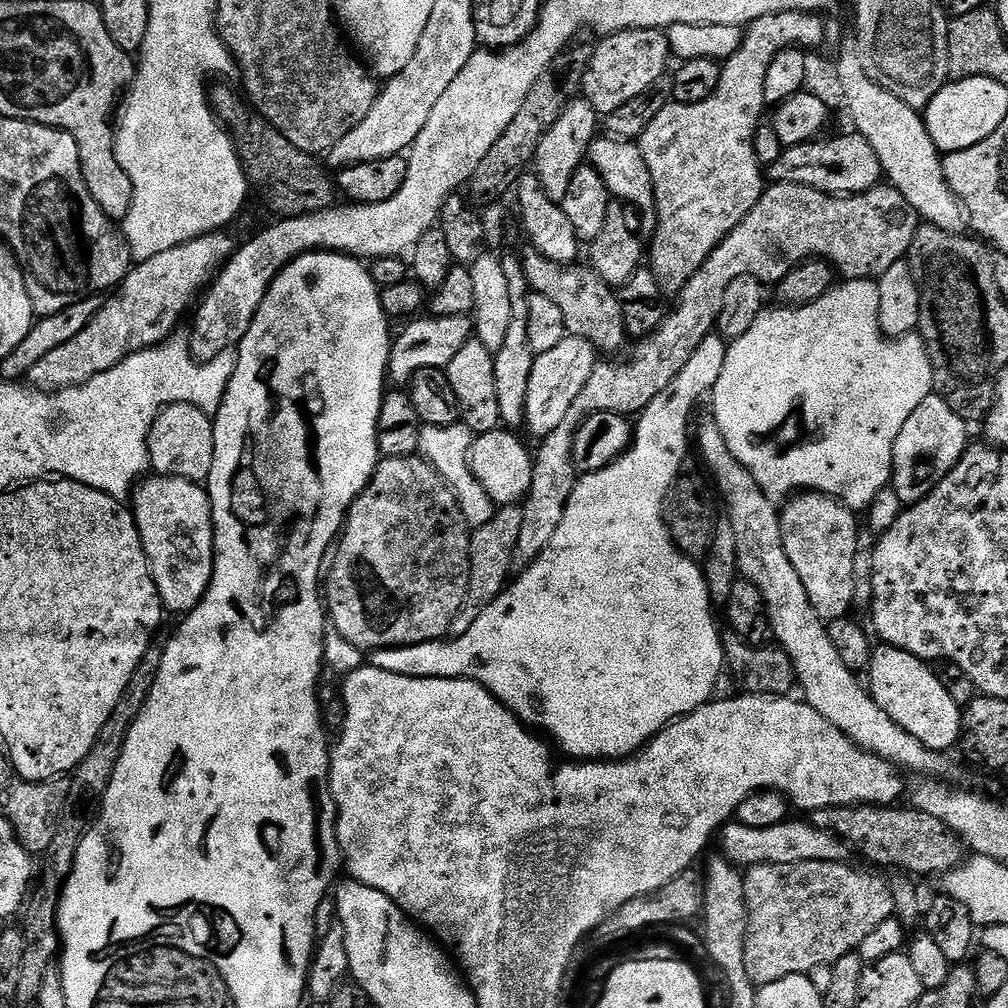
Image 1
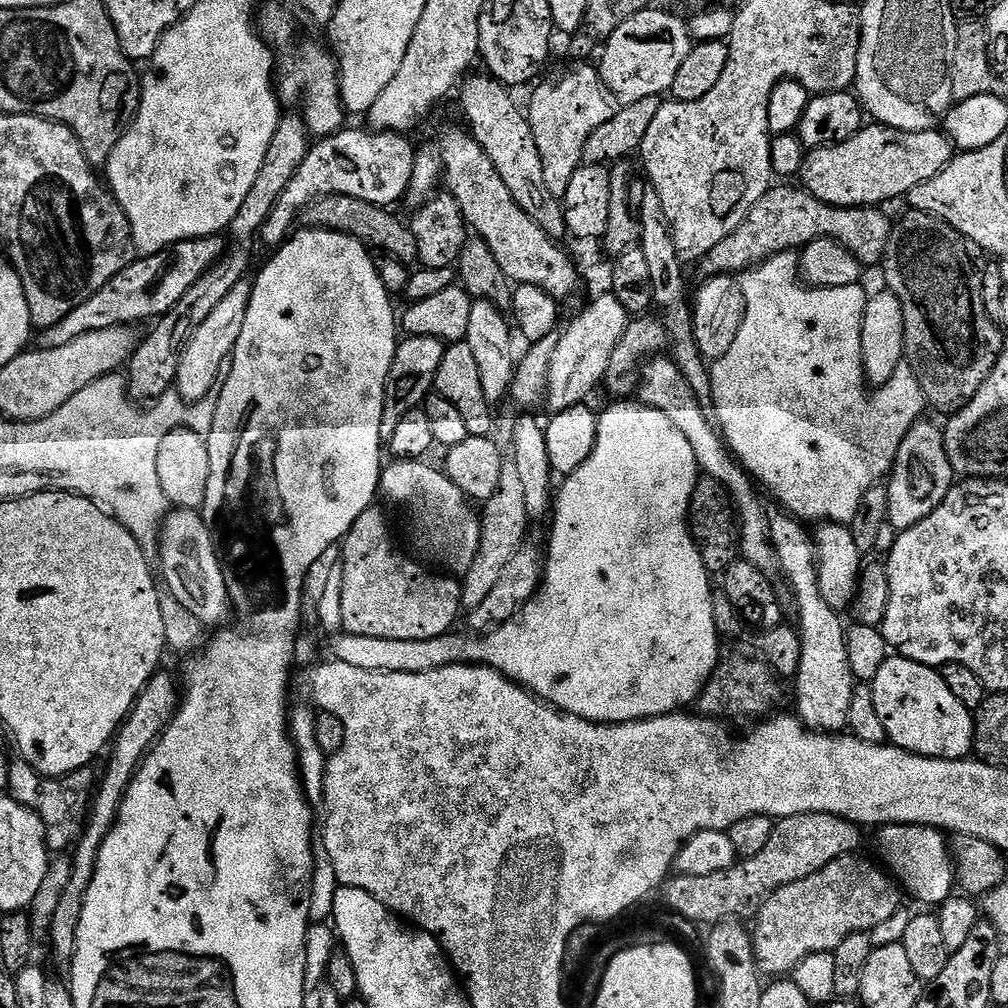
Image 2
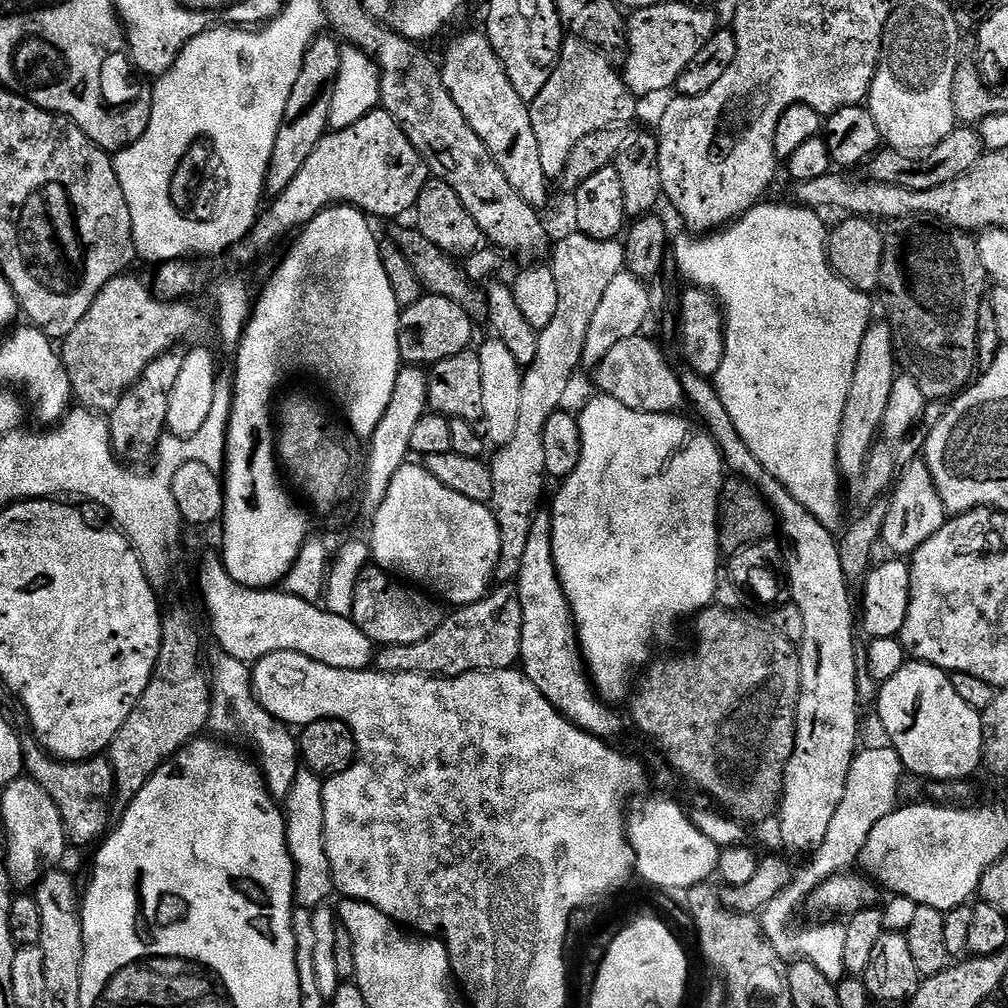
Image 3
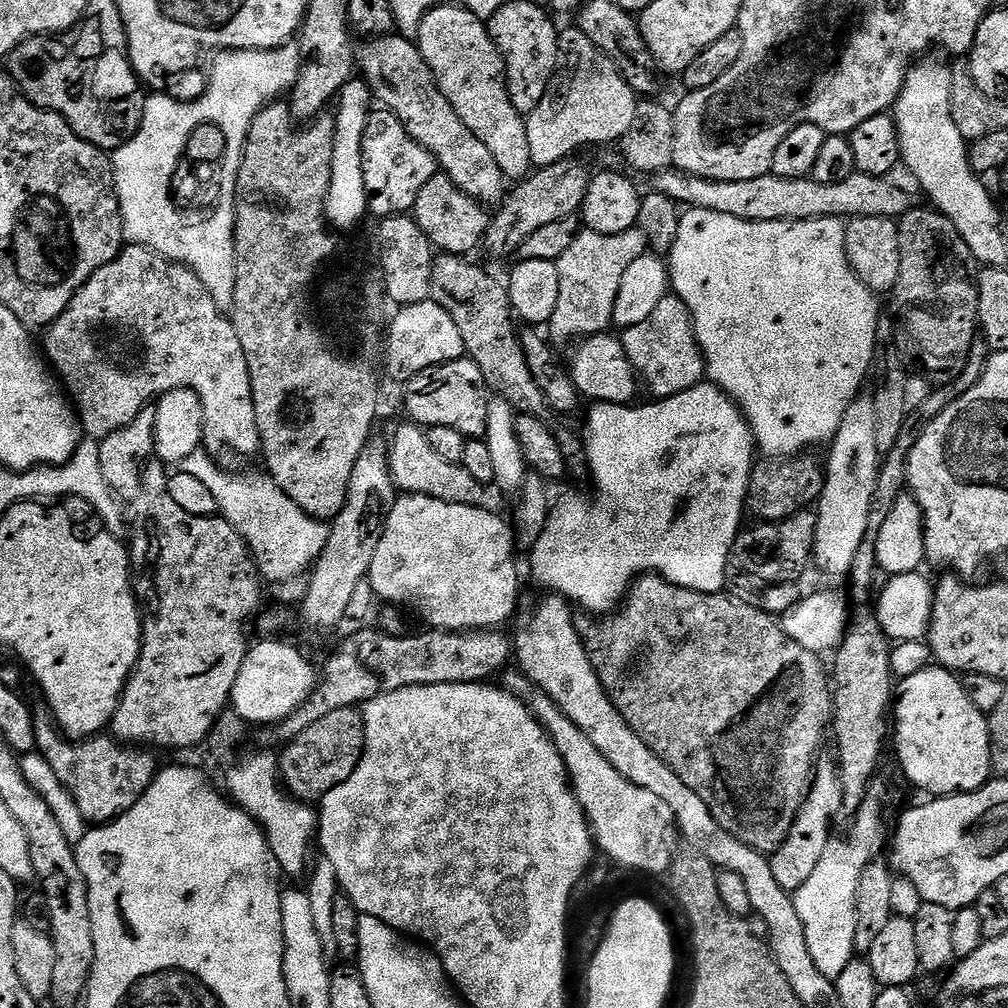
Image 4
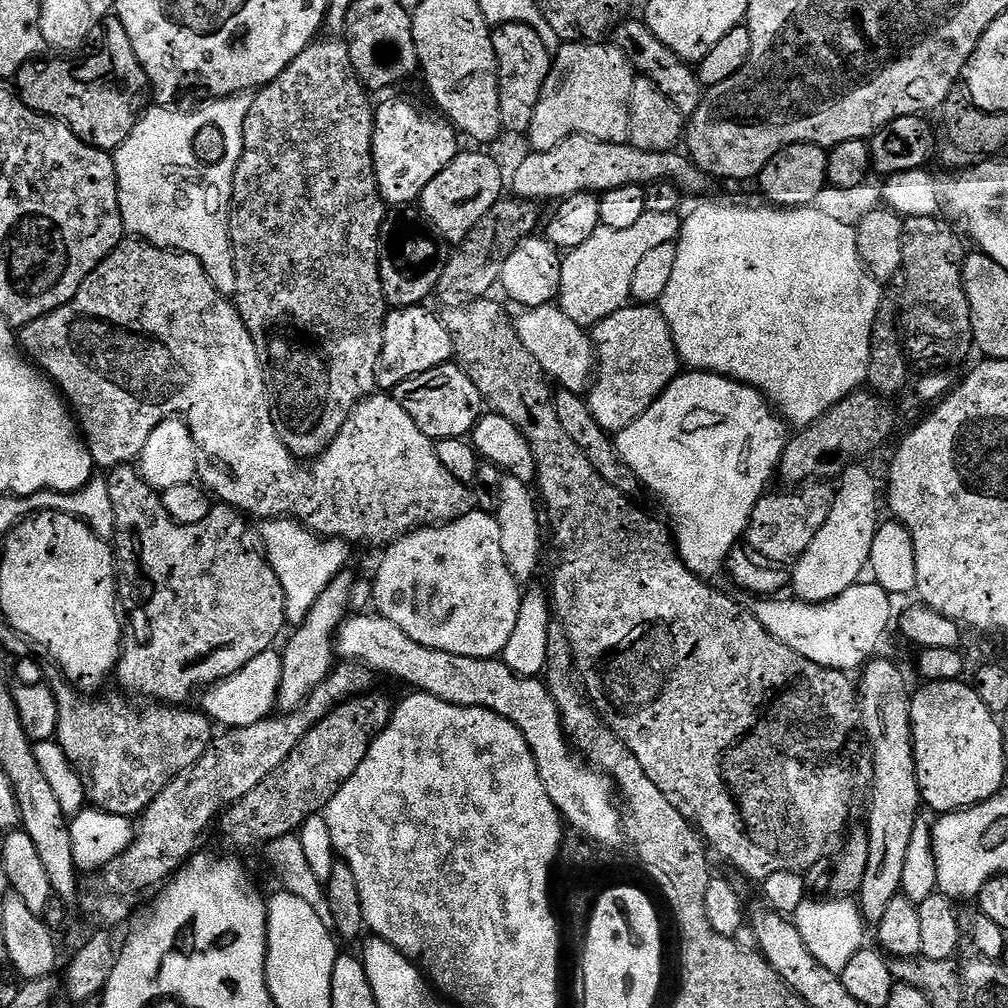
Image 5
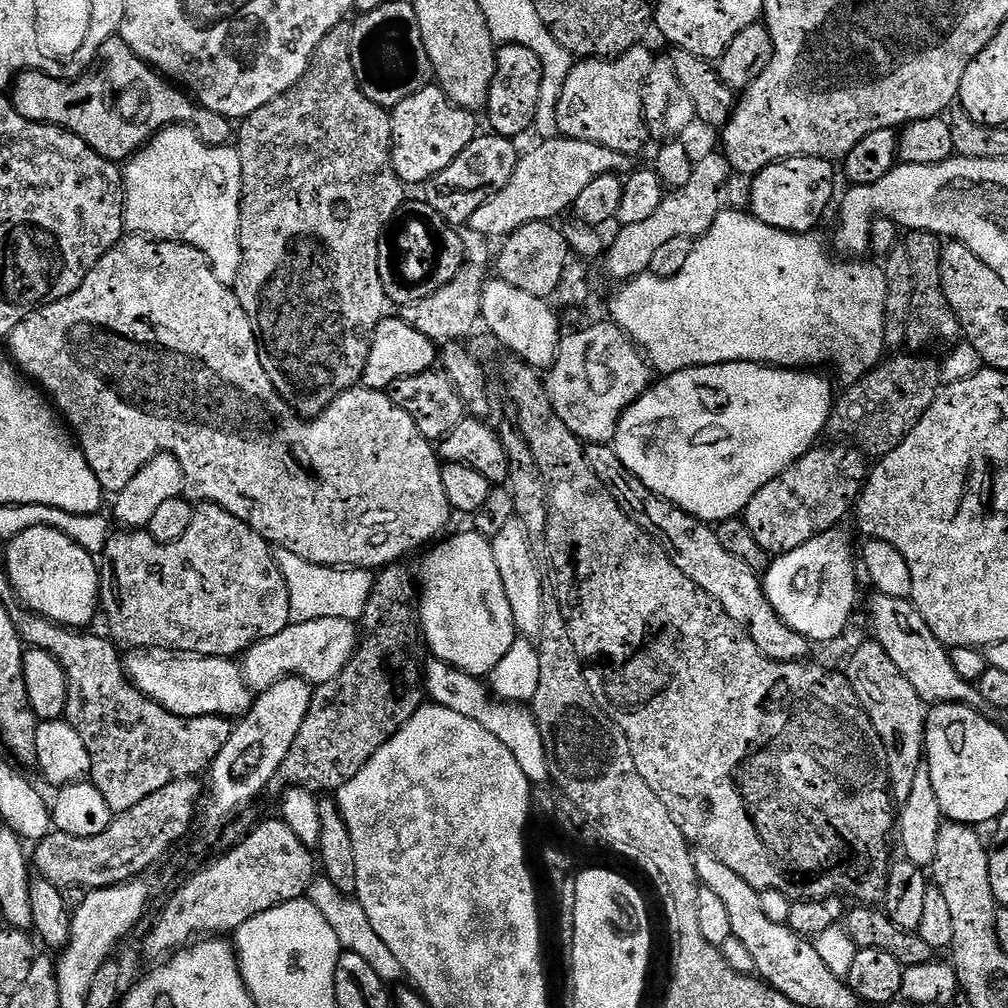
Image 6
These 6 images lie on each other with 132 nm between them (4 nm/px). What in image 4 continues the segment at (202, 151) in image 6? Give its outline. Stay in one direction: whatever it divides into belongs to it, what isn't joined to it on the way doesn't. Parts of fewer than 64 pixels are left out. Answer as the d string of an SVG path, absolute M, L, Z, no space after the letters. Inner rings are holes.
M289 42L282 48L270 50L224 50L215 60L208 89L197 100L183 104L172 96L149 95L144 101L144 117L138 134L134 134L134 138L121 148L115 149L110 159L127 243L142 244L151 252L165 256L173 264L186 265L200 279L216 305L222 310L228 310L234 302L236 277L236 208L228 208L228 212L224 212L224 220L216 220L212 228L184 228L184 224L180 224L180 220L172 216L172 208L168 208L168 176L172 176L172 164L176 164L176 156L180 156L180 148L184 148L184 132L188 132L192 124L216 124L212 126L219 132L228 132L228 148L244 148L248 131L257 114L269 104L279 101L283 97L280 95L283 92L285 95L296 83L300 73L300 49L295 43Z

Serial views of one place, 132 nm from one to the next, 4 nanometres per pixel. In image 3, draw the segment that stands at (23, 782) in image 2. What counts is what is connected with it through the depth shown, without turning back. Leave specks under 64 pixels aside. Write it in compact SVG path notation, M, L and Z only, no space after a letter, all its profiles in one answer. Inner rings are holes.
M32 742L24 749L24 770L27 779L38 782L38 786L42 786L42 790L46 790L50 798L54 798L62 814L64 834L69 845L77 844L78 847L84 848L87 844L95 845L101 839L109 827L108 804L110 808L116 791L112 764L108 759L93 758L75 762L57 760L45 748L40 747L39 743Z

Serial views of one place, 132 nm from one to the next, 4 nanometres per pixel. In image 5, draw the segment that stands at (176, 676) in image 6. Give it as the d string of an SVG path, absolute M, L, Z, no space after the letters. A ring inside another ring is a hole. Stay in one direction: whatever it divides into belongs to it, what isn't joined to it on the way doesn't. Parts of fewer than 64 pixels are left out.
M279 651L263 652L258 654L258 658L246 662L246 666L242 666L242 670L238 670L238 674L211 685L203 693L203 695L205 694L204 705L202 705L204 715L217 725L224 724L220 726L225 729L254 726L254 722L262 722L266 717L273 715L276 708L278 682L281 681L282 676L280 658Z

